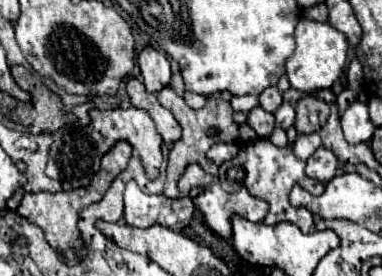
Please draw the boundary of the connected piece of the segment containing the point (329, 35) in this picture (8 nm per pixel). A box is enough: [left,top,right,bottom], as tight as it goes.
[285,19,349,93]

